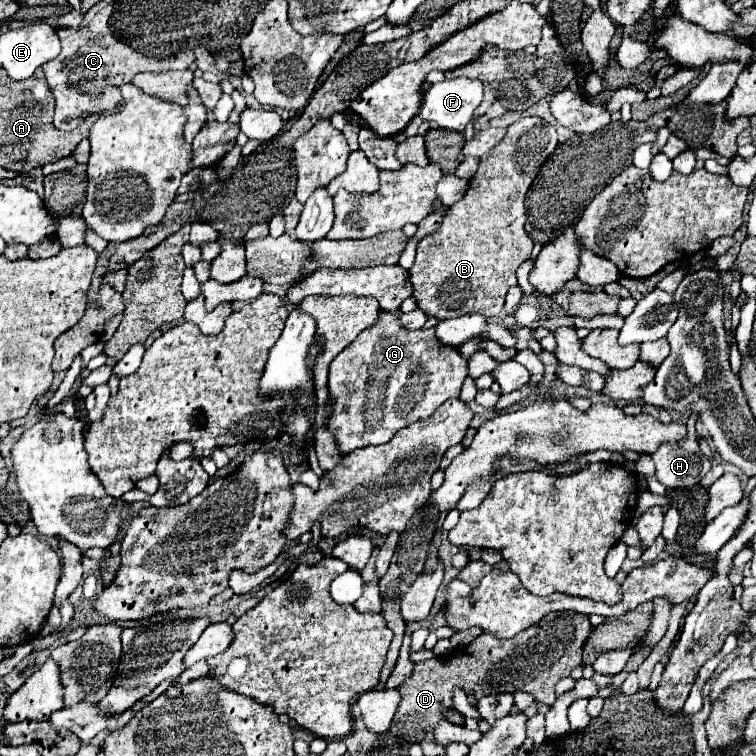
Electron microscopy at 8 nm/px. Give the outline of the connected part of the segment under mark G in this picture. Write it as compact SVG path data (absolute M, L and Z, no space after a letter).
M380 310L376 324L358 334L358 338L330 362L328 390L334 396L334 412L328 430L336 436L342 454L350 454L352 450L364 448L368 444L384 444L392 440L392 436L404 426L420 418L428 418L446 400L460 396L462 382L468 376L468 358L456 352L458 348L442 344L434 336L434 326L420 330L410 330L402 326L400 314L400 310Z

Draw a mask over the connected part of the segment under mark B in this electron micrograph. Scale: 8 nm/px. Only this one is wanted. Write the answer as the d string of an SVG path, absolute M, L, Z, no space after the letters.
M524 116L512 126L508 126L506 136L492 148L490 154L484 154L476 176L470 180L466 196L456 202L450 212L440 222L438 230L418 242L416 262L410 268L410 280L414 286L414 298L428 316L432 318L458 318L468 312L478 312L482 316L496 316L504 306L504 298L510 286L516 286L518 266L530 258L532 240L524 230L526 210L524 196L534 182L540 166L556 148L556 128L542 118Z

